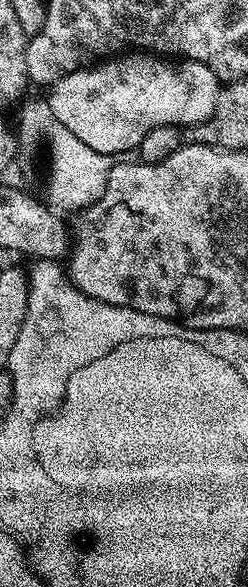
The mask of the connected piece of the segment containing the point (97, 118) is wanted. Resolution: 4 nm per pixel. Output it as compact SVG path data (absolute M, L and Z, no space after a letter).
M135 51L130 55L132 57L119 55L94 67L79 69L49 89L52 118L73 131L73 135L77 135L81 143L93 147L93 151L98 153L127 155L130 149L131 152L138 150L141 139L145 139L145 135L149 135L153 127L201 125L213 115L219 102L221 82L217 75L213 75L213 71L209 71L209 67L186 59L164 59L146 51Z

